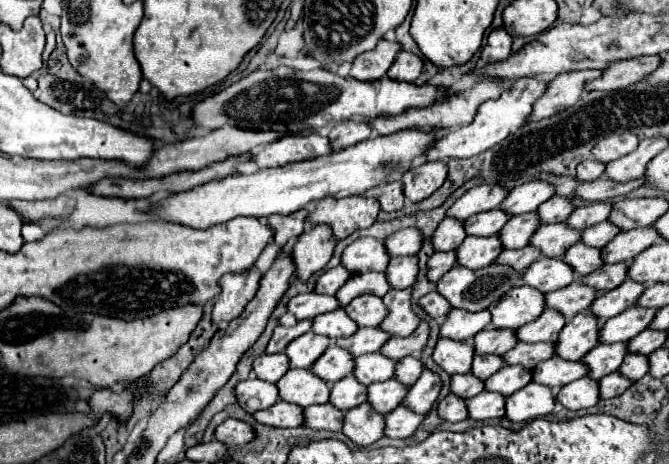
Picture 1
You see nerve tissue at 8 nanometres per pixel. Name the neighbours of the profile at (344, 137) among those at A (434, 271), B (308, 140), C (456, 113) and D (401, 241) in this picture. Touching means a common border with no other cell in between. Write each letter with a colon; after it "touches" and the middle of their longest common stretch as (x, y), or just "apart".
A: apart
B: touches (329, 141)
C: touches (371, 127)
D: apart

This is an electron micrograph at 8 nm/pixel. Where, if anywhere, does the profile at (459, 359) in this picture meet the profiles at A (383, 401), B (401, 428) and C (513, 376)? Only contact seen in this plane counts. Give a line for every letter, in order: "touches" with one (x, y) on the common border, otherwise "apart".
A: apart
B: apart
C: apart

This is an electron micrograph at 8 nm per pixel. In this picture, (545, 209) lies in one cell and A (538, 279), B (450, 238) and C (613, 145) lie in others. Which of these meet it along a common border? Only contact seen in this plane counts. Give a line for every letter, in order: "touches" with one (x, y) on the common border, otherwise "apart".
A: apart
B: apart
C: apart

